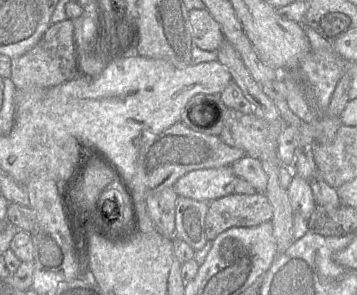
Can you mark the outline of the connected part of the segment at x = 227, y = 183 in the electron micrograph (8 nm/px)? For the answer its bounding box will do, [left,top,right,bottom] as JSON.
[173,166,236,202]

